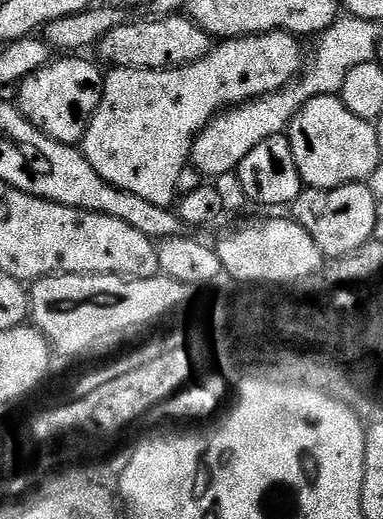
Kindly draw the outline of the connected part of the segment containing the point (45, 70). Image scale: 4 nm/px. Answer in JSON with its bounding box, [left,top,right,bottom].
[18,56,104,144]

